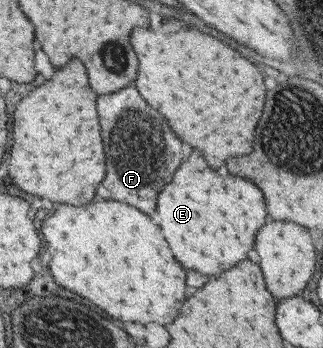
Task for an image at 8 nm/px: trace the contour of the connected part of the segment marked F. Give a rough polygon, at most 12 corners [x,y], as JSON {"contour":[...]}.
{"contour":[[133,86],[97,96],[96,193],[147,216],[183,162]]}

